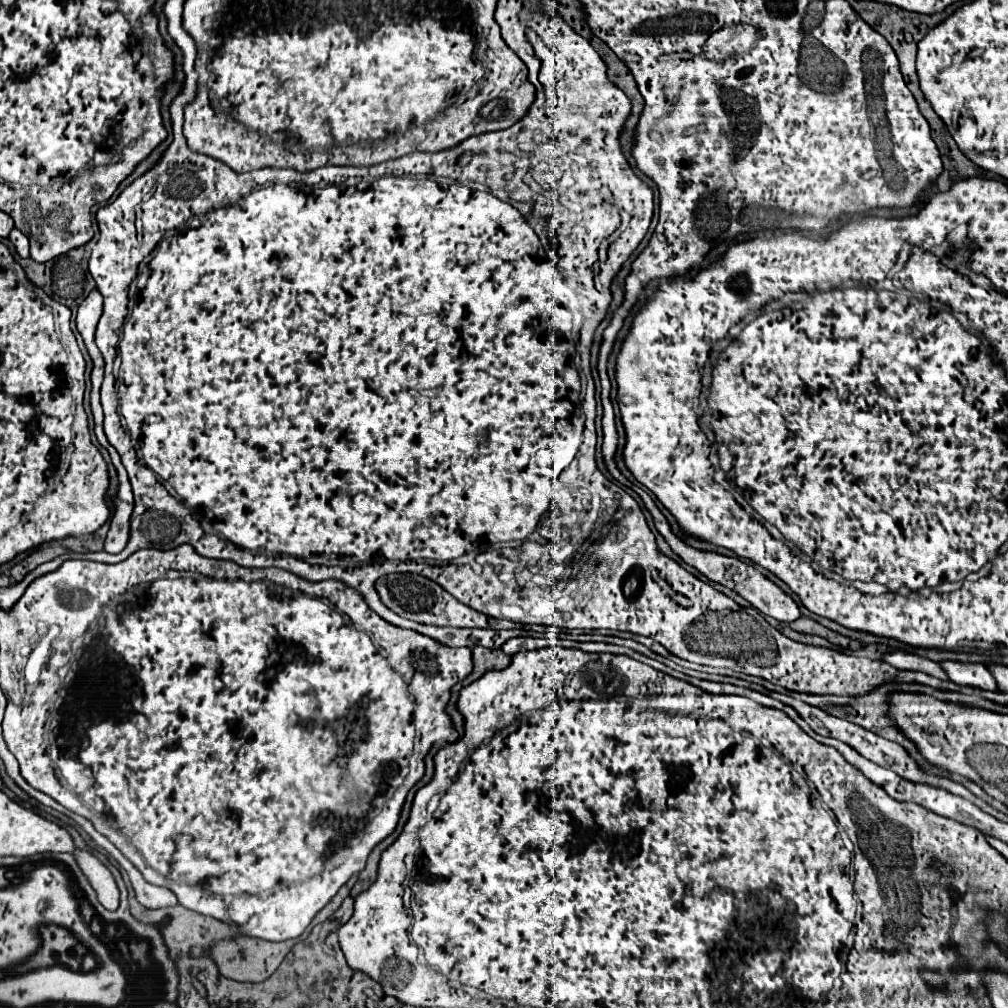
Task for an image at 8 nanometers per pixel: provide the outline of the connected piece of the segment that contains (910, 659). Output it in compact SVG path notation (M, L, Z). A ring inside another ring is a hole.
M892 651L892 653L888 653L886 663L890 663L896 669L902 669L902 671L922 671L922 673L928 673L932 677L948 681L946 671L938 663L934 663L930 659L922 659L922 657L914 655L914 653L908 653L908 651Z

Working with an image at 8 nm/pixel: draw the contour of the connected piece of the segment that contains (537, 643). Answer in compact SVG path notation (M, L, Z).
M514 637L514 639L506 641L506 645L502 645L502 651L504 651L506 655L516 655L518 651L524 651L524 649L540 649L540 647L548 647L548 639Z

